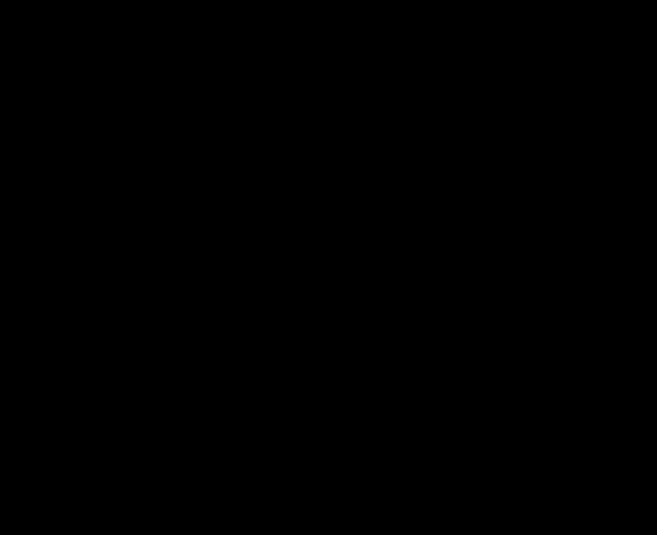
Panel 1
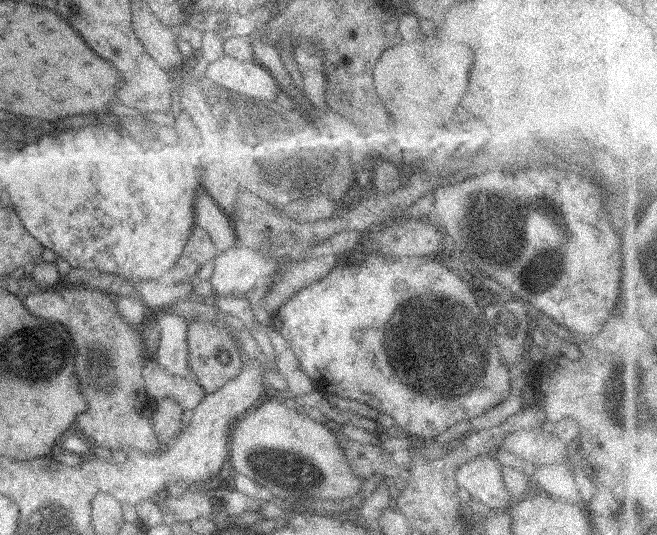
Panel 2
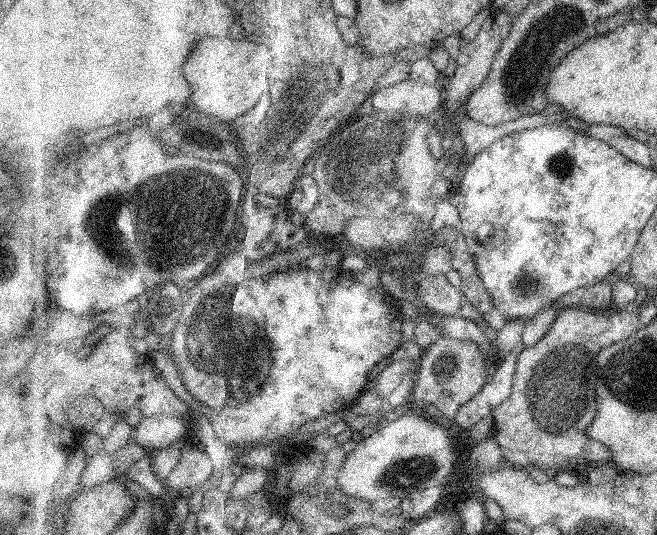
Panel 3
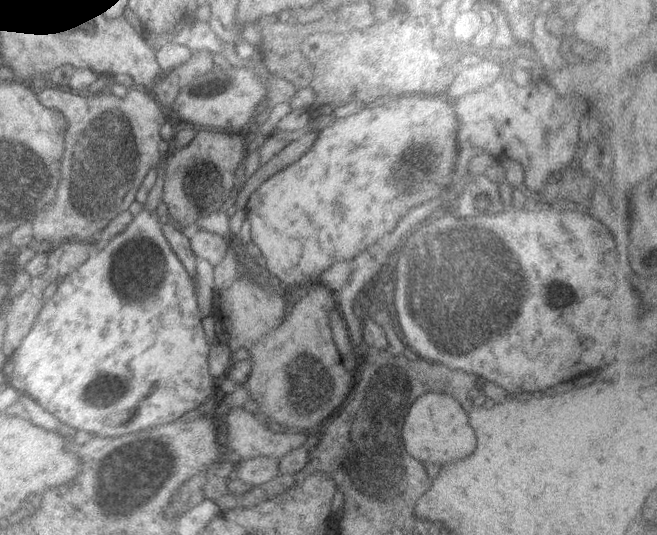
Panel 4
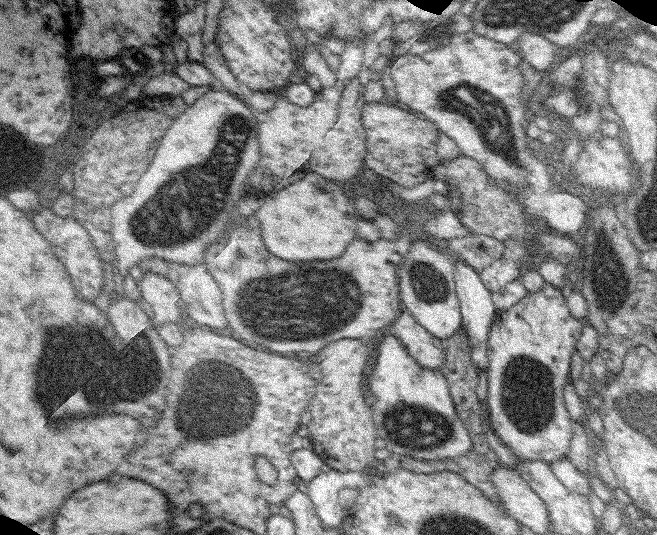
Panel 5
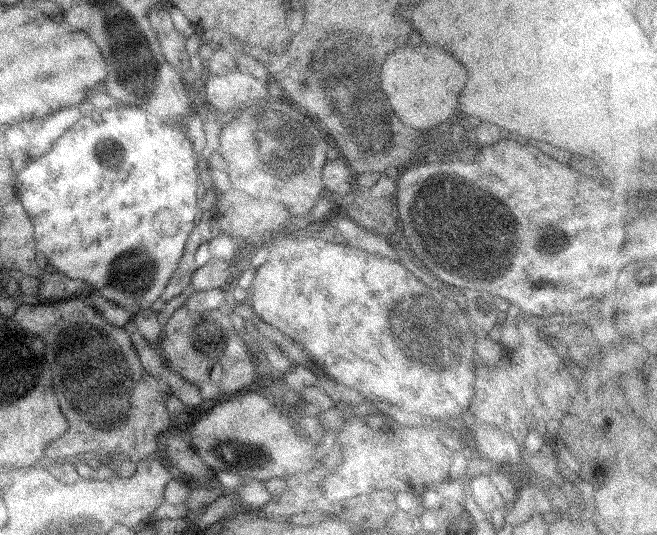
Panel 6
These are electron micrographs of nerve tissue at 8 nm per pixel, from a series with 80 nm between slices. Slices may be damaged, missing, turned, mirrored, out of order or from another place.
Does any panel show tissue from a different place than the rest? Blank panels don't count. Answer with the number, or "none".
5

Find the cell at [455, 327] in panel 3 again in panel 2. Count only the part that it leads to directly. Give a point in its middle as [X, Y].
[173, 354]

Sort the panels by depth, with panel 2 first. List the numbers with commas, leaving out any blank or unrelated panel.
2, 3, 6, 4

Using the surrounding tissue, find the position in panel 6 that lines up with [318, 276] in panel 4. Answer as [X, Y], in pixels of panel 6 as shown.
[320, 236]

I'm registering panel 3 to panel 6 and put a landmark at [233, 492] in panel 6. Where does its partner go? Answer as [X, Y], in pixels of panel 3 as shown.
[426, 504]

